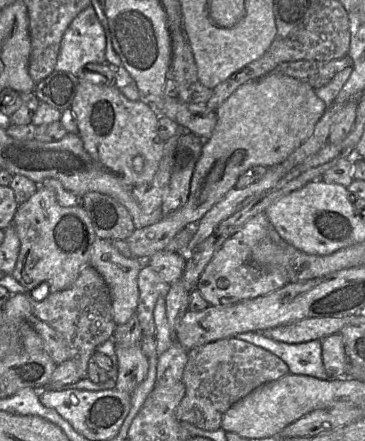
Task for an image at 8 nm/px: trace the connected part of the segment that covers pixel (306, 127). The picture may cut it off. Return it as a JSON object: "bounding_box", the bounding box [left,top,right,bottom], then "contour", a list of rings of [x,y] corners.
{"bounding_box":[126,72,327,260],"contour":[[[270,72],[258,79],[238,87],[217,109],[217,123],[209,139],[204,140],[202,153],[198,159],[190,183],[187,202],[173,214],[144,228],[136,228],[126,239],[135,258],[145,260],[156,252],[165,250],[174,236],[187,225],[197,222],[231,189],[246,170],[253,166],[271,167],[282,163],[313,132],[314,127],[327,106],[310,84],[299,79]]]}

